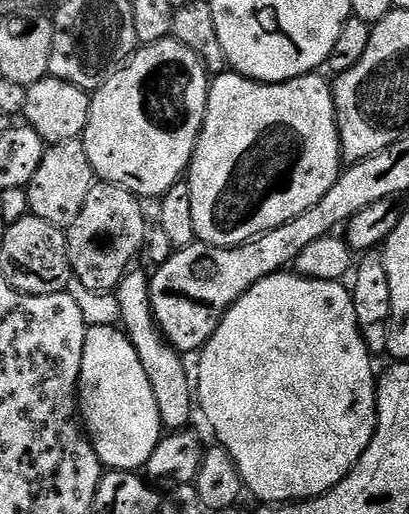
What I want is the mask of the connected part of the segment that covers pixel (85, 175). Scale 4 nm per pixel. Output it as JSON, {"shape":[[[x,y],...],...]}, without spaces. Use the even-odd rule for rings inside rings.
{"shape":[[[73,139],[67,143],[47,146],[44,161],[40,163],[40,169],[36,169],[36,177],[32,177],[26,188],[30,214],[57,227],[69,229],[76,217],[80,217],[84,201],[88,201],[88,193],[92,193],[95,182],[96,176],[83,143]]]}

